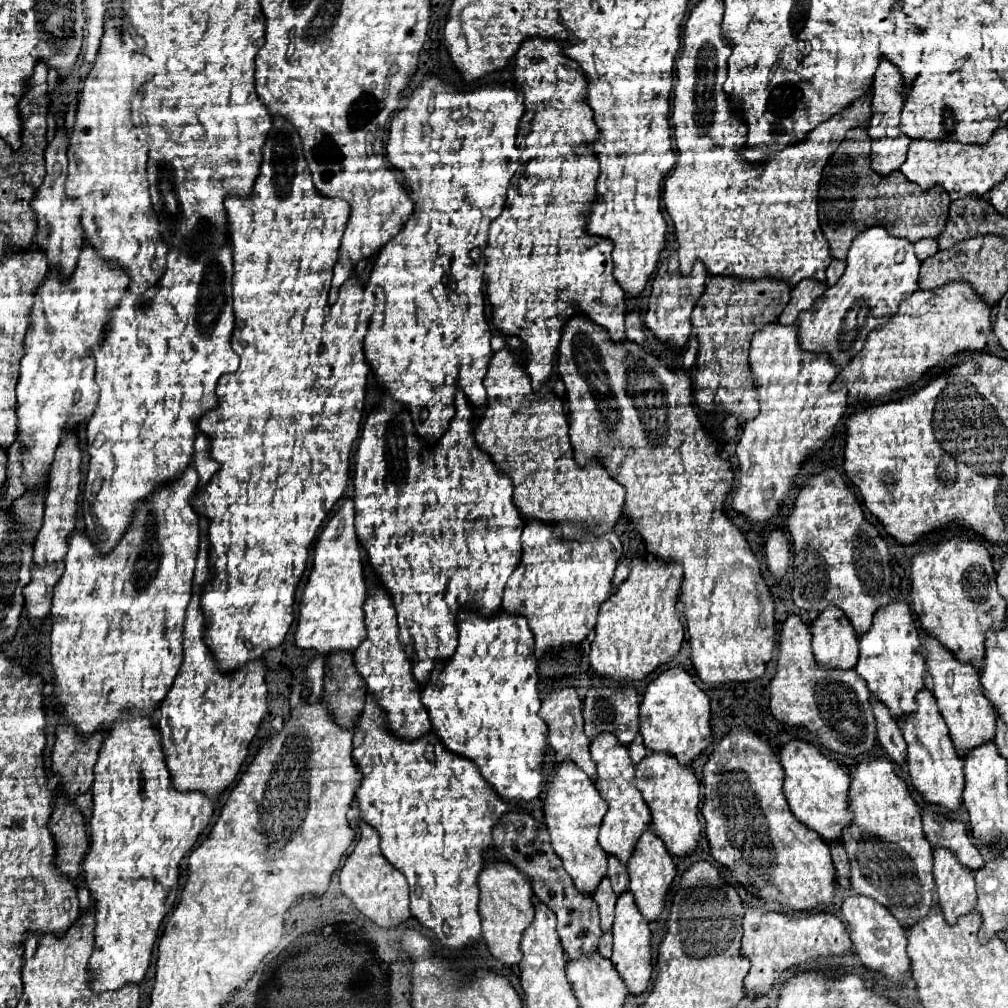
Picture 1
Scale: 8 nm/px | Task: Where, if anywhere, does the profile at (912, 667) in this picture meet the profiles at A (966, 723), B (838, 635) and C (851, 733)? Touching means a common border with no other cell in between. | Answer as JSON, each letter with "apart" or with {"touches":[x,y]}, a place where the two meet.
{"A":{"touches":[923,652]},"B":{"touches":[858,650]},"C":{"touches":[864,681]}}

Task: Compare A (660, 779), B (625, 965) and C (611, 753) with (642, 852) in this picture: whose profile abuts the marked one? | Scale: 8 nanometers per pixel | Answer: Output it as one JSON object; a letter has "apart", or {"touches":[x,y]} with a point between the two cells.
{"A":{"touches":[662,840]},"B":{"touches":[637,906]},"C":{"touches":[635,843]}}

